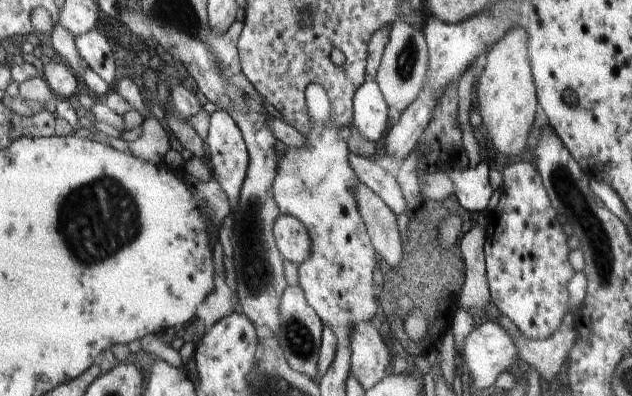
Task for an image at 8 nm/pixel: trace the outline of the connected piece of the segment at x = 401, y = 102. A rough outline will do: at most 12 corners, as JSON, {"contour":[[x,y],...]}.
{"contour":[[390,26],[374,80],[402,113],[427,82],[422,29]]}

